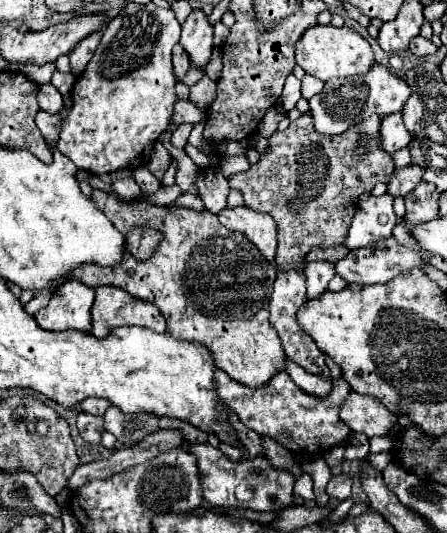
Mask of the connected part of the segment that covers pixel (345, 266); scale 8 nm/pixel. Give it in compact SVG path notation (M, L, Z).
M390 236L370 246L352 250L346 258L336 262L336 274L344 278L348 284L384 284L384 282L390 282L398 272L406 272L406 270L422 268L422 266L424 262L418 258L418 254L414 254L414 250L394 242L394 238Z

